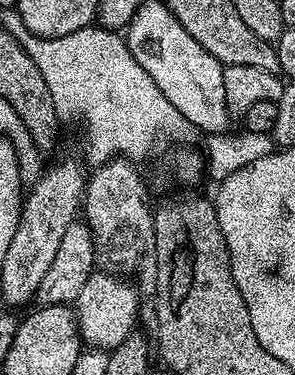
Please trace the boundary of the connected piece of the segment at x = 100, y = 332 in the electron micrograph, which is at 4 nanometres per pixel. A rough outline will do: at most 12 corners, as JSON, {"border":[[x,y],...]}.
{"border":[[111,272],[73,303],[79,337],[110,351],[136,329],[140,291]]}

